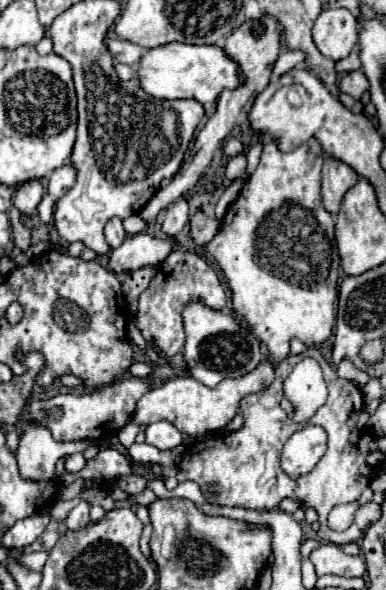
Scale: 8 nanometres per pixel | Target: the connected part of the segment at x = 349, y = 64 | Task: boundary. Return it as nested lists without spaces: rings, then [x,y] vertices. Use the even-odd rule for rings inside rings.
[[[353,49],[353,53],[349,57],[345,57],[343,61],[339,61],[335,65],[335,69],[341,73],[341,71],[355,71],[355,69],[361,69],[361,61],[359,61],[359,55],[357,55],[357,49]]]

